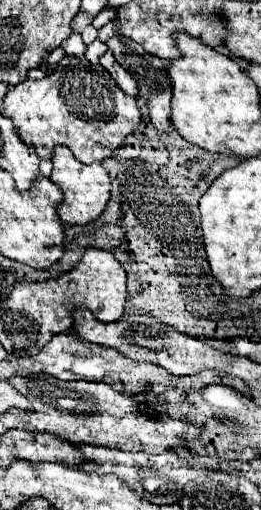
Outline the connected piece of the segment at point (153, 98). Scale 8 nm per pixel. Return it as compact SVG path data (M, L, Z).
M112 36L106 44L108 44L108 50L114 54L114 58L118 60L118 64L122 64L122 68L126 68L132 74L132 78L138 80L138 86L142 90L140 98L146 100L148 116L152 124L158 130L168 130L170 128L170 80L168 80L166 64L164 64L166 60L158 56L150 56L140 44L136 44L128 36Z

